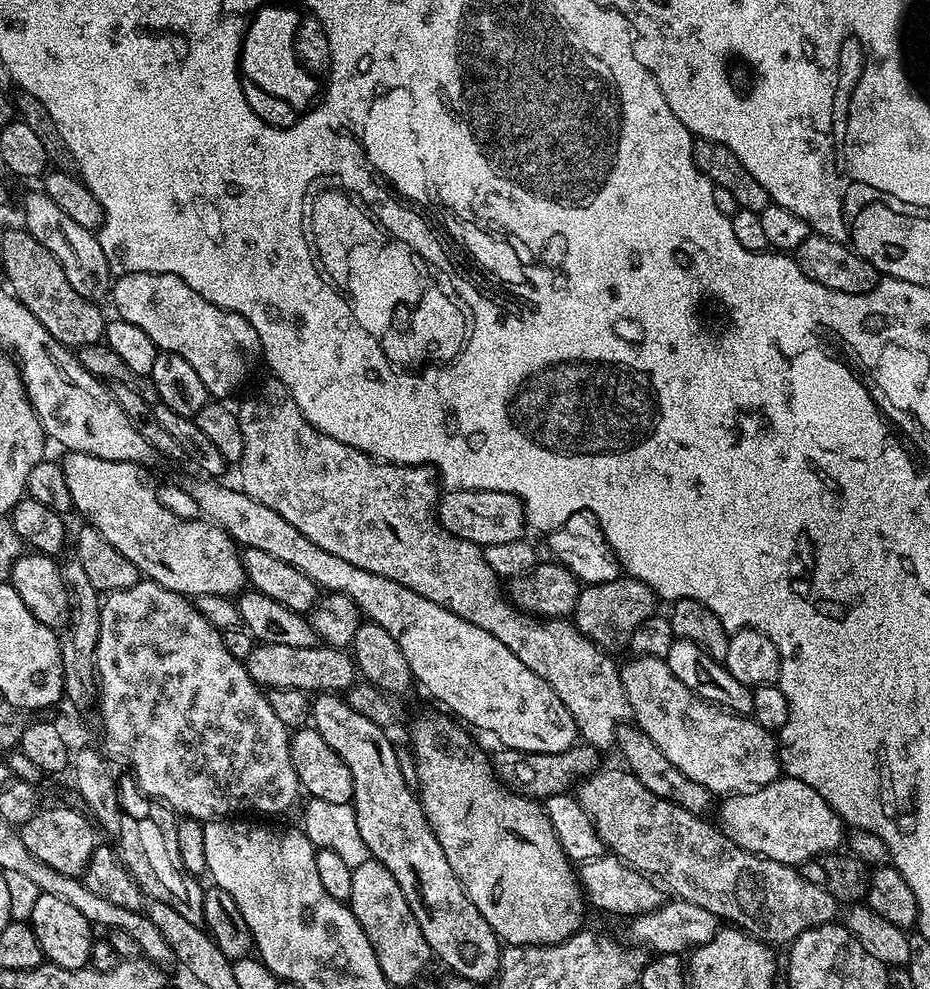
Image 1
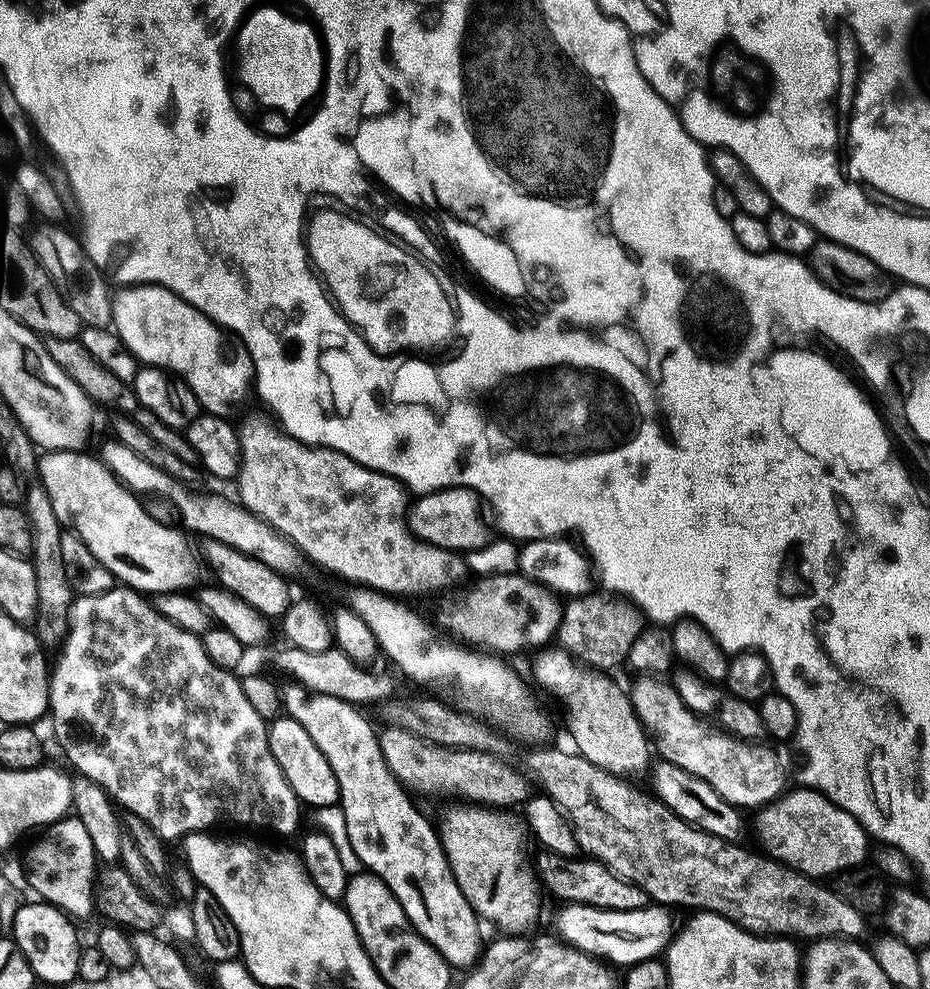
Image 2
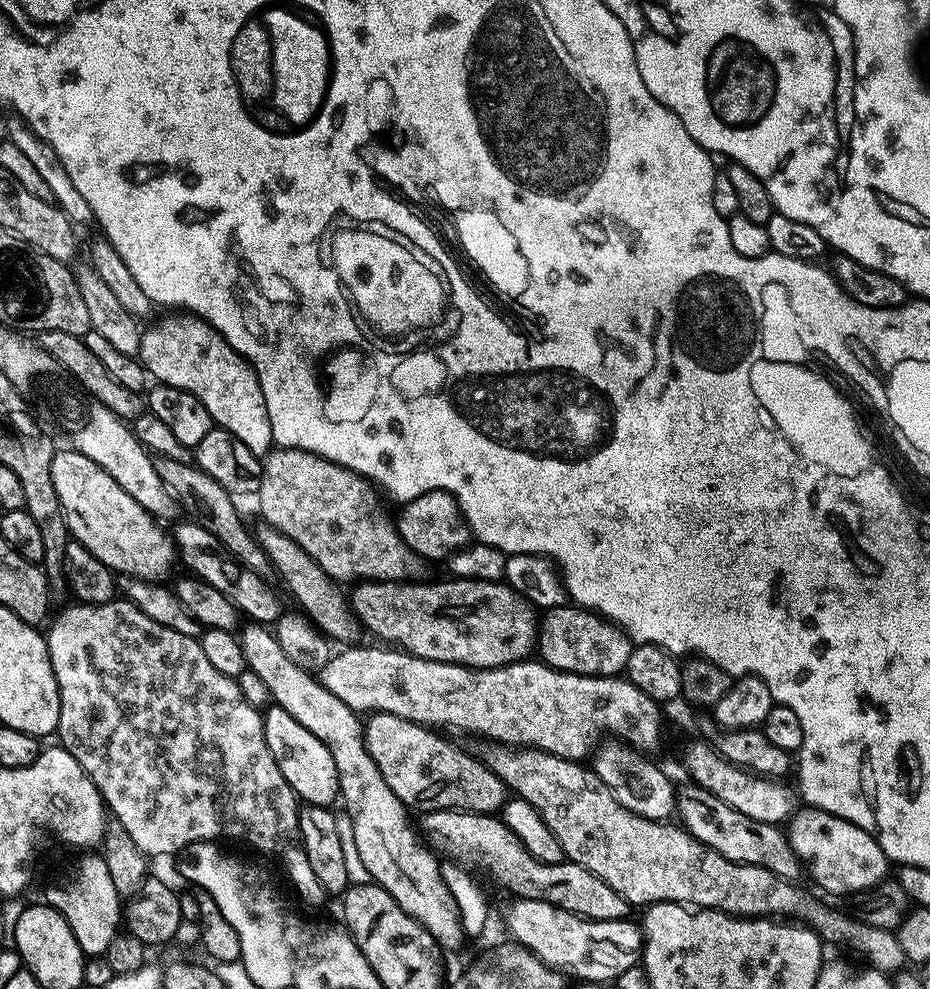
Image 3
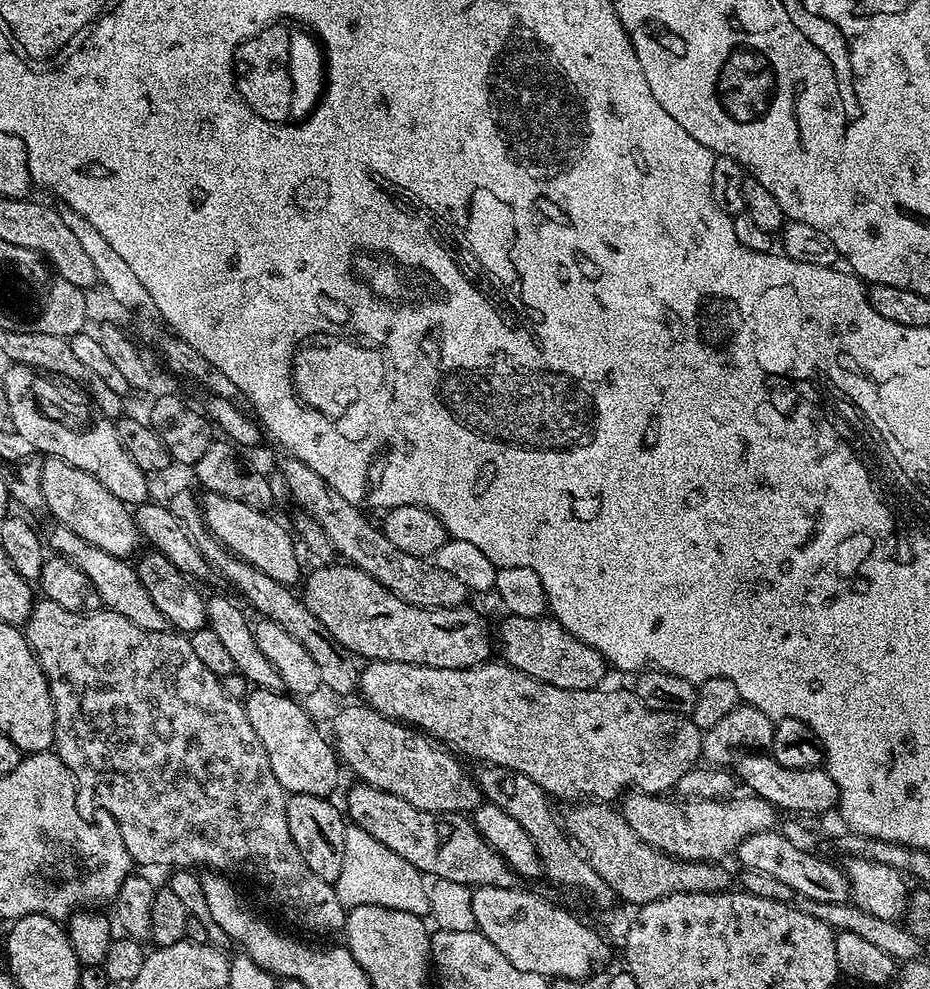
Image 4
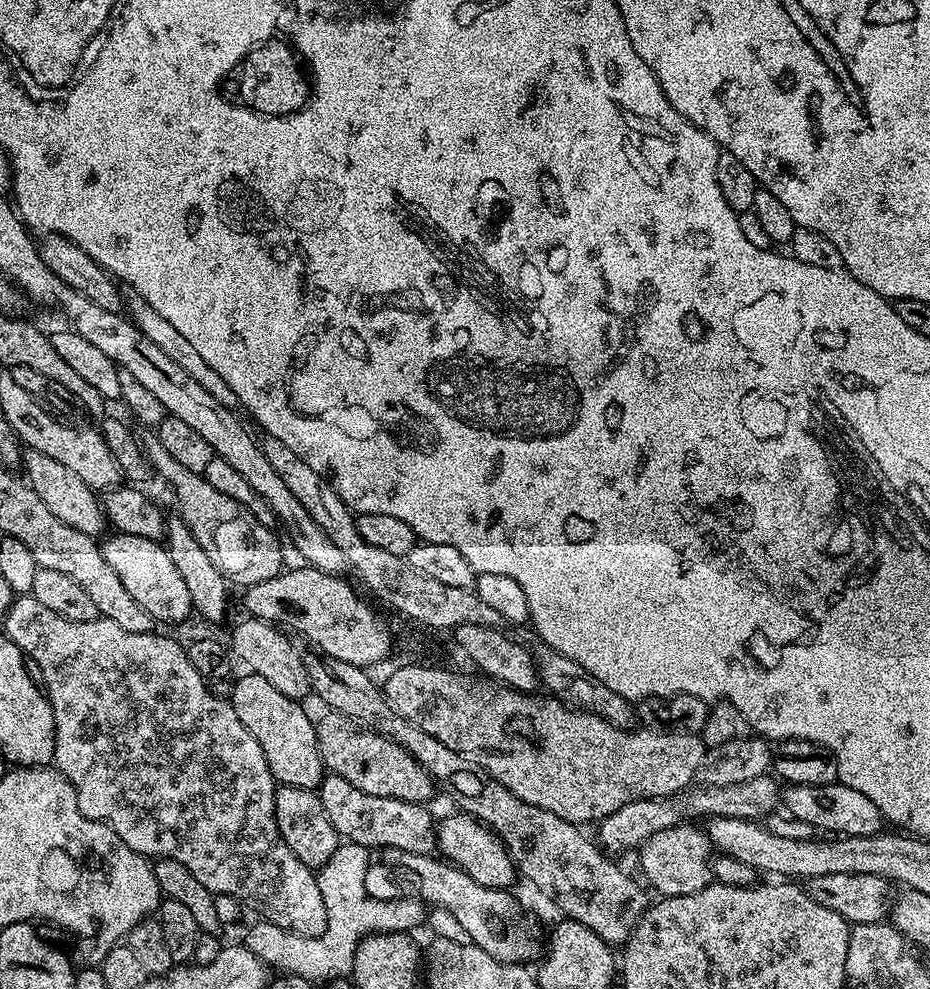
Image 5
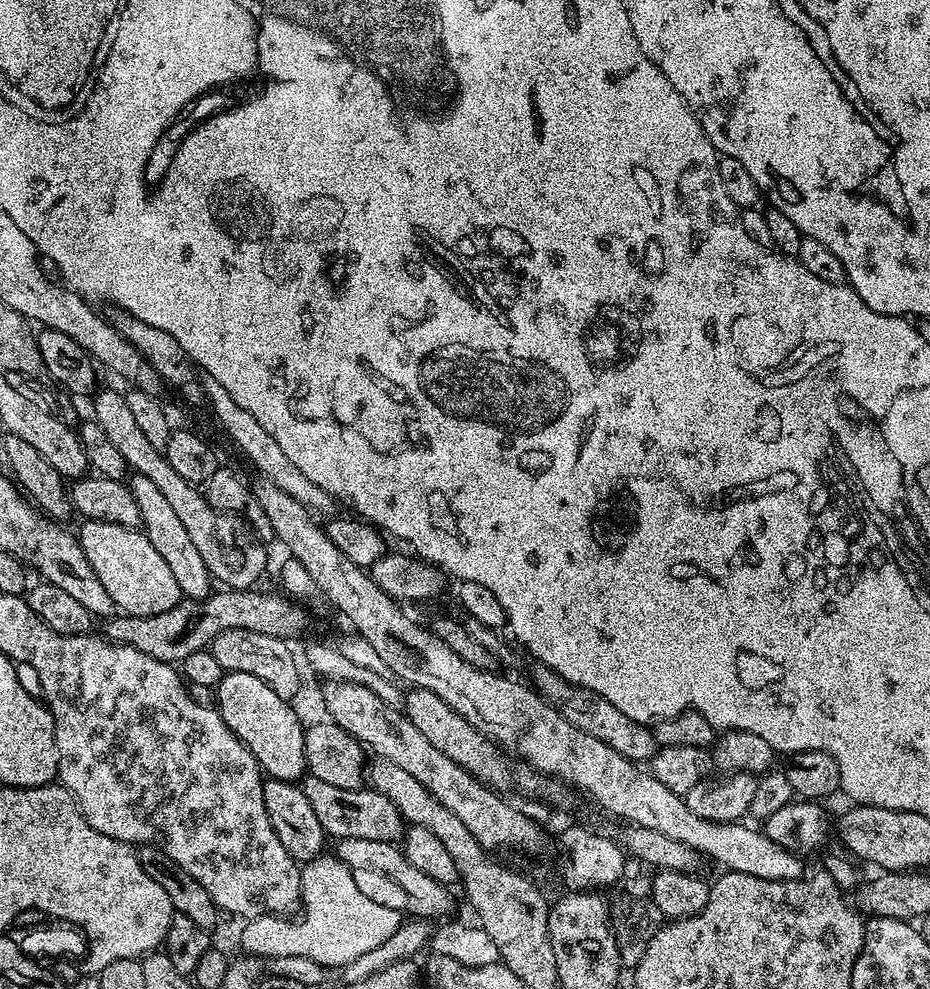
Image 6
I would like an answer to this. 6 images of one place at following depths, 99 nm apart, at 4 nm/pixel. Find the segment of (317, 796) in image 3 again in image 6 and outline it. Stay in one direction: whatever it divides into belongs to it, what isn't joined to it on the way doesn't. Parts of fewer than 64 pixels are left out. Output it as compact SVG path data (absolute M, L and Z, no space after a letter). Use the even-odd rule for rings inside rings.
M225 672L218 685L214 688L216 701L214 707L220 713L222 722L230 726L230 730L238 739L245 744L254 754L254 758L260 764L261 769L271 779L299 781L306 772L306 750L304 749L304 726L298 720L289 701L262 678L254 678L254 674L242 674L241 672Z

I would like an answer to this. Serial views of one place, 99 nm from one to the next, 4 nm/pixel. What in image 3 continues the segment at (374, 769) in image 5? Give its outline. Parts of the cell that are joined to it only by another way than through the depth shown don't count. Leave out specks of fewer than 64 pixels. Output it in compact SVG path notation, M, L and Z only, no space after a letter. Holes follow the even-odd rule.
M374 712L367 717L364 724L364 742L374 766L378 766L382 778L386 778L386 786L398 794L398 798L409 809L417 813L441 812L452 810L454 812L487 812L496 814L503 809L506 803L506 789L504 783L485 766L483 760L463 752L456 744L451 744L439 731L424 728L420 724L410 722L406 718L398 718L389 712Z

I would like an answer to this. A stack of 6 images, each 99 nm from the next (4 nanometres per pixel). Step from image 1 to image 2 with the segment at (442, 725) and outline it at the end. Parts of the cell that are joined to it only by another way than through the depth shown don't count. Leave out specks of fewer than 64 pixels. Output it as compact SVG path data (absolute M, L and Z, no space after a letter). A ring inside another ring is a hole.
M456 806L448 812L444 828L439 829L440 843L448 855L454 878L481 921L497 924L504 934L524 934L536 918L538 880L531 867L524 868L520 849L525 833L522 824L504 810L483 806Z

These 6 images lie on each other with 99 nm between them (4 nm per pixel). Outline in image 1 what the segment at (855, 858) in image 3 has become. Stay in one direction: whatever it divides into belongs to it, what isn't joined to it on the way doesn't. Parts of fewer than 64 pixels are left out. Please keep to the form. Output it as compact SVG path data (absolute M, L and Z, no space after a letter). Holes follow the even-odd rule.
M781 775L779 780L770 782L753 792L732 794L720 808L719 827L742 850L750 850L756 856L765 856L774 862L799 866L810 858L821 856L827 852L835 852L845 843L846 825L834 809L814 790L814 786L806 786L793 776Z

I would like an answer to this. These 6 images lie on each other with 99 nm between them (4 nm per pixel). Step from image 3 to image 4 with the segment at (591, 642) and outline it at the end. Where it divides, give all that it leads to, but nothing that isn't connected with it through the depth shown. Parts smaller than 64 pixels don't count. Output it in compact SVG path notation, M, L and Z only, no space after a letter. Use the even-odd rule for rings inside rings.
M508 614L505 617L500 624L500 636L498 632L498 652L504 655L501 656L503 663L530 678L570 690L590 690L605 683L604 675L610 672L610 668L604 655L574 638L574 634L570 634L570 630L563 628L551 615L522 618Z

